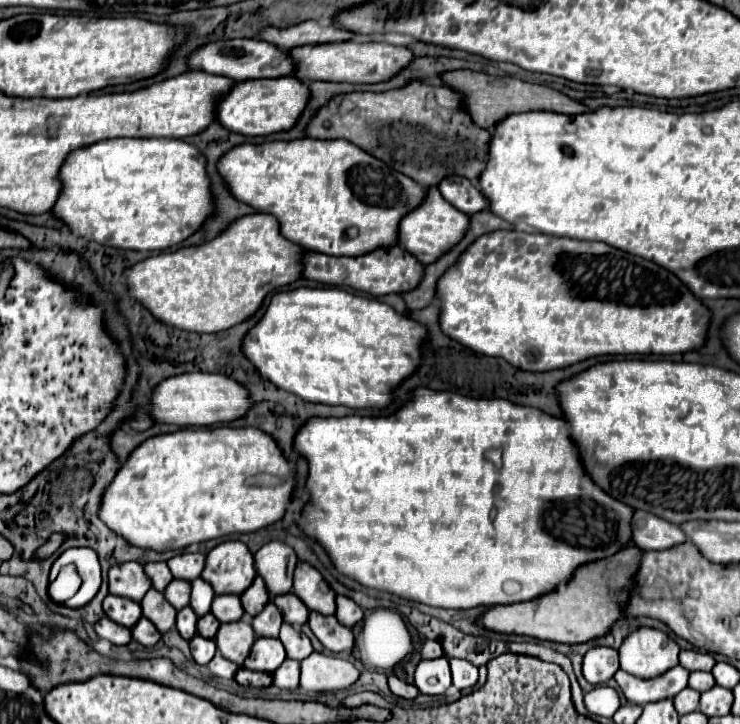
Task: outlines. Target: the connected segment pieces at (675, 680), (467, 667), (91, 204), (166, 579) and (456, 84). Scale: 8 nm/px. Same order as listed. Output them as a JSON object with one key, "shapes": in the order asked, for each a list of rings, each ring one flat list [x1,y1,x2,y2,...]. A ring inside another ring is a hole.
{"shapes":[[[681,665,653,679,637,679,635,675,629,675,625,671,615,673,615,681,619,683,623,695,627,697,629,703,635,703,635,705,673,699,681,689,687,687,687,679,689,679,689,671,683,669]],[[449,659,449,665,451,665,451,673,453,673,453,685,457,689,469,689,477,683,479,671,473,663,469,663,465,659]],[[105,139,85,149,73,151,61,167,63,191,53,207,53,213,81,237,89,237,101,245,155,251,179,245,203,223,217,213,207,175,205,155,183,139]],[[147,563,145,565,145,573,149,575,149,579,153,581,153,587,157,591,165,591,165,587,171,583,173,575,167,567,167,563]],[[451,71,443,75,443,81,449,87,463,93,465,109,469,109,473,121,487,131,493,131,499,121,503,121,507,115,513,115,513,113,525,113,525,111,555,111,555,113,565,113,565,115,589,113,587,105,573,101,571,97,551,87,527,83,515,77,493,77,493,75,475,73,475,71]]]}

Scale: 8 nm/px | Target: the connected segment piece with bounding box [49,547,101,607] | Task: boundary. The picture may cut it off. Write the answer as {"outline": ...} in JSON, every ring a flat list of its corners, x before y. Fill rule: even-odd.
{"outline":[[73,547,73,549,67,549,65,553,61,553,57,557,57,561,53,563,53,569,51,569,51,577,49,581,55,581,55,577,59,575,59,571,69,565,69,563,75,563,77,565,77,571,83,579,83,585,79,587,79,591,65,601,67,607,83,607,87,605,99,591,99,585,101,585,101,567,99,567,99,559,97,559,97,553,89,547]]}

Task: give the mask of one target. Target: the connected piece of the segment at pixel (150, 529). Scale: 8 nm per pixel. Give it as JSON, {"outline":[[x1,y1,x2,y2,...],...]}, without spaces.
{"outline":[[255,427,179,429,143,441,117,471,101,503,101,519,131,545,169,551,231,533,251,533,283,519,297,487,297,467,285,459,277,441]]}

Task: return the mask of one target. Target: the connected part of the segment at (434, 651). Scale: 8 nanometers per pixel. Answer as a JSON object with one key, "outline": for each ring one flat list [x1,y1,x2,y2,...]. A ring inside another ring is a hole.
{"outline":[[427,641,427,643,423,645,421,655,423,655,423,659,439,659,439,657,443,657,445,653,443,653,443,649,441,649,441,645,439,645,437,641]]}

